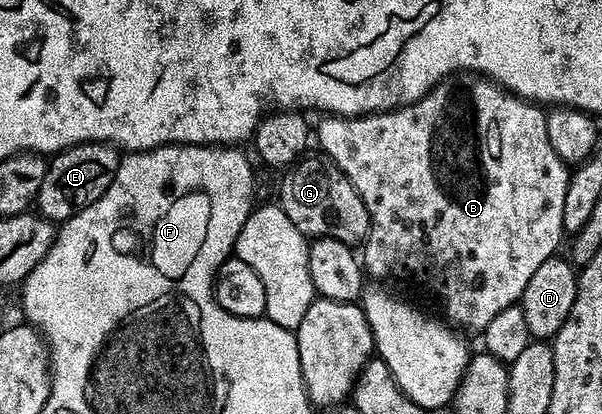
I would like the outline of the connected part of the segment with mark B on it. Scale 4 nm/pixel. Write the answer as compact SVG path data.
M463 72L449 77L448 82L435 84L428 94L402 108L393 108L390 112L372 112L368 116L326 114L319 120L322 121L316 124L316 144L322 147L319 149L324 155L344 173L348 182L356 186L356 194L360 194L368 210L370 233L366 235L360 248L365 275L375 276L378 279L375 281L378 282L382 282L385 276L395 276L398 280L415 280L416 283L423 284L428 291L438 295L438 300L442 303L441 315L455 329L463 333L481 333L488 322L492 322L492 318L500 314L500 310L521 301L524 286L528 286L532 274L536 274L537 268L559 251L558 247L564 239L564 194L568 194L571 169L558 157L556 150L552 150L552 142L548 142L546 112L539 105L521 100L484 76Z

